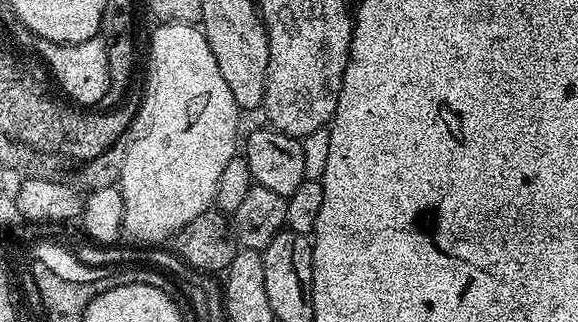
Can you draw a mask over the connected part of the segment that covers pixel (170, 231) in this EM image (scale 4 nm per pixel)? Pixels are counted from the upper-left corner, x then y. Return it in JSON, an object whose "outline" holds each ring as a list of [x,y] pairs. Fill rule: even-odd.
{"outline":[[[177,21],[157,26],[148,45],[148,78],[144,81],[140,110],[126,134],[130,148],[122,162],[118,188],[124,204],[123,232],[140,241],[164,243],[160,241],[175,238],[186,223],[213,208],[218,179],[226,163],[238,153],[236,124],[242,113],[234,103],[234,95],[230,95],[230,87],[226,87],[226,79],[222,79],[222,71],[218,71],[218,59],[214,59],[214,51],[206,43],[203,28]]]}

